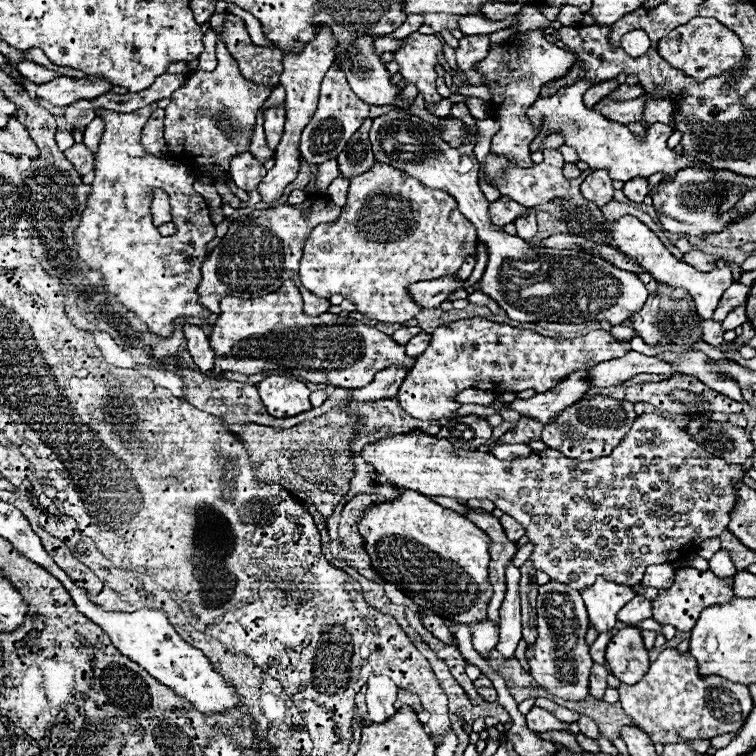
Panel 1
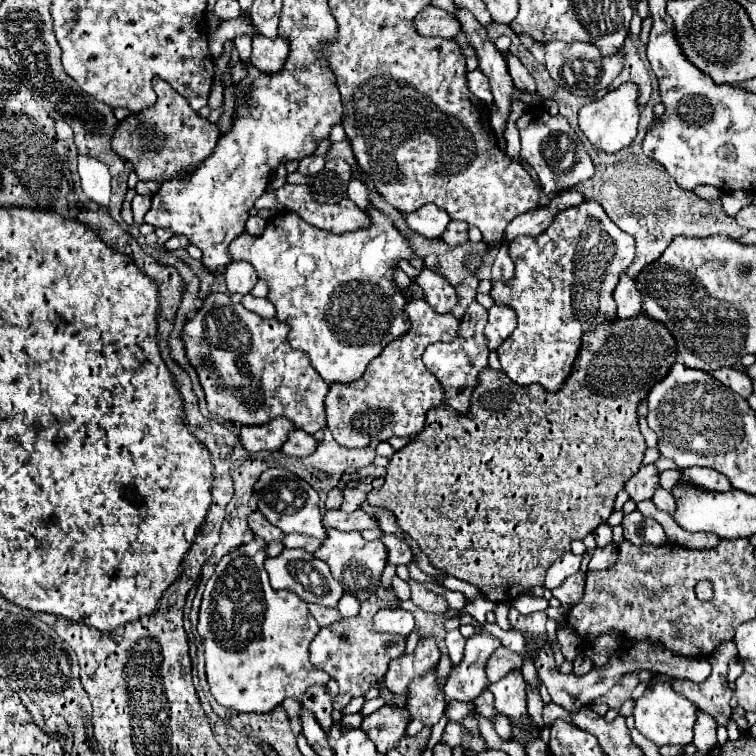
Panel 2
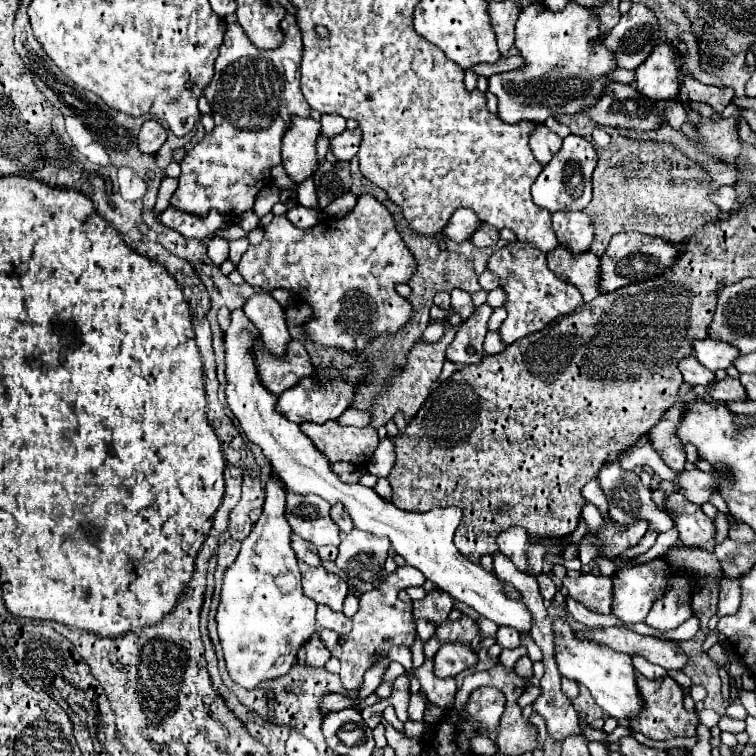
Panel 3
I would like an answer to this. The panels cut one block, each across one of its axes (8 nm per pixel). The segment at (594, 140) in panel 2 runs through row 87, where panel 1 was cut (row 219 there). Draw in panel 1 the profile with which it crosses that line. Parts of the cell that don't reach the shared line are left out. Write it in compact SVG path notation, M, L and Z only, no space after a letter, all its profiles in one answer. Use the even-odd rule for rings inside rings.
M624 216L620 218L618 222L614 222L614 230L610 230L612 234L612 242L620 248L620 252L624 252L626 256L630 256L634 262L638 262L640 266L644 266L646 272L652 274L652 278L660 284L668 284L668 286L674 286L674 288L684 288L692 294L694 302L696 302L696 308L698 308L698 314L702 318L712 318L724 290L734 282L732 280L732 270L728 266L724 268L714 268L710 272L698 272L696 268L692 268L690 264L674 258L666 246L656 238L656 234L646 228L640 220L636 220L634 216Z

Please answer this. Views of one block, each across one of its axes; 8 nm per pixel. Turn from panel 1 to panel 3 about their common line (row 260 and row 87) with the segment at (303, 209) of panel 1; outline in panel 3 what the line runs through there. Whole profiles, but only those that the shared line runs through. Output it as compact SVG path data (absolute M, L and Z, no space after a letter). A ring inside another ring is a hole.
M284 16L280 30L284 32L284 44L274 50L260 50L252 44L242 44L240 34L236 34L236 22L228 24L220 54L216 58L214 76L204 88L204 96L212 106L212 116L216 128L212 134L206 134L192 150L186 152L180 162L182 174L176 194L172 196L172 206L178 210L206 216L208 210L216 208L226 216L240 216L246 210L252 210L256 194L270 184L270 168L280 164L280 144L290 122L292 114L302 118L310 116L310 106L306 104L300 92L300 60L302 60L302 34L294 16Z

